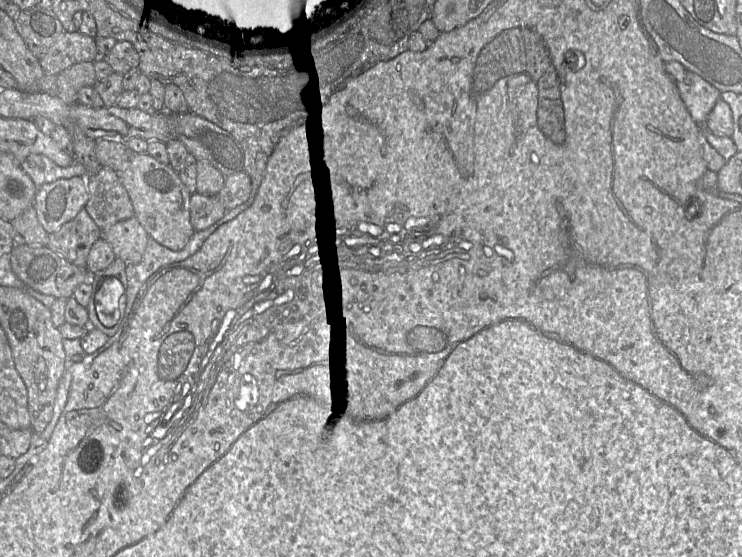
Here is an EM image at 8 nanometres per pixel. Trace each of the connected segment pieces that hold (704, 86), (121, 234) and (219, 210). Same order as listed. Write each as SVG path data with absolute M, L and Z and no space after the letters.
M688 70L684 78L676 82L676 86L692 119L703 126L721 97L721 92L702 77Z
M135 216L101 230L102 239L110 244L116 257L126 265L142 260L149 235Z
M191 195L190 221L195 231L202 231L219 221L227 212L216 196Z

